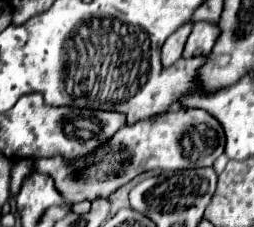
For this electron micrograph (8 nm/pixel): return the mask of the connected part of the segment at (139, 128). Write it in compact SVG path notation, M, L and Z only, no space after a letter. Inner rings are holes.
M187 109L177 113L155 115L153 119L127 125L115 133L99 151L91 153L83 163L75 163L79 177L69 177L69 167L63 165L63 159L33 159L33 169L37 173L49 173L55 179L57 191L65 201L77 203L83 199L109 197L119 187L129 183L135 175L149 169L179 171L193 167L211 167L213 161L225 151L225 133L221 123L203 109Z

